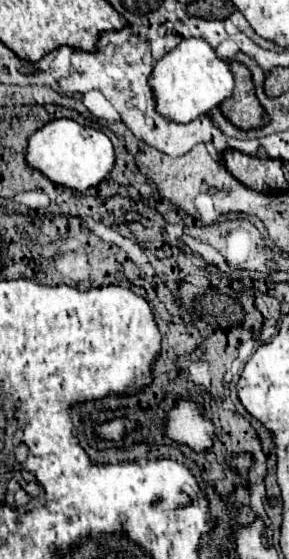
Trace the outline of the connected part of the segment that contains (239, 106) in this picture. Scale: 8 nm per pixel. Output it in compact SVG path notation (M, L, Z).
M230 61L228 65L232 69L236 85L234 85L232 97L226 99L220 105L222 115L234 127L240 127L244 131L264 127L266 125L266 115L264 115L264 109L260 107L260 103L258 103L258 99L256 99L256 95L252 91L250 71L242 63L236 63L236 61Z

